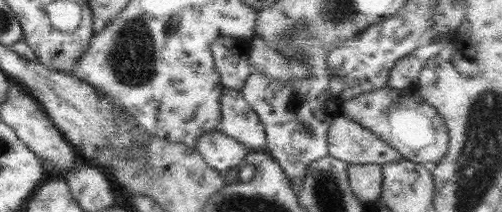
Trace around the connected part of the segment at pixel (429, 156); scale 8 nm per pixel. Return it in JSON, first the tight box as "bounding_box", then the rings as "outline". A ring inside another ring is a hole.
{"bounding_box":[338,85,449,164],"outline":[[[388,85],[383,88],[361,93],[359,96],[338,102],[338,114],[350,118],[353,122],[368,128],[373,134],[378,134],[389,146],[399,151],[402,158],[421,164],[422,162],[439,162],[448,151],[449,135],[441,117],[434,113],[433,107],[410,89],[391,89]]]}

